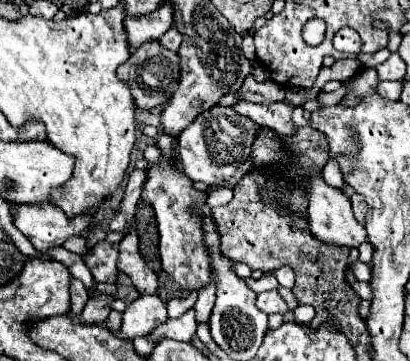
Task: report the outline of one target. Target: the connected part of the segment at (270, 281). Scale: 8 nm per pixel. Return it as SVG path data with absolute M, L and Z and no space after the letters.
M264 275L264 277L258 279L258 281L246 279L246 283L248 283L248 287L252 287L256 293L270 291L270 289L278 289L278 281L276 281L276 277L272 277L272 275Z

